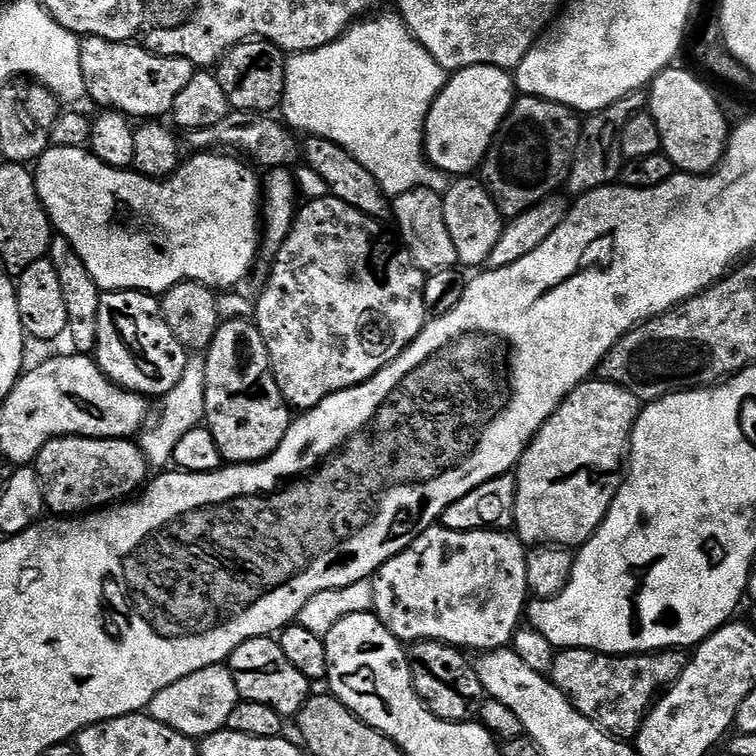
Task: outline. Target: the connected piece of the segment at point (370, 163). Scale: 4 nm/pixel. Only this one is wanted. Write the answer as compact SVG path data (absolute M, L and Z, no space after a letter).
M399 14L391 15L361 19L334 42L318 50L289 55L282 119L293 130L338 142L338 146L354 154L354 158L358 158L358 162L378 178L378 186L382 186L389 198L415 188L429 188L443 194L447 192L450 180L424 154L424 123L432 103L448 83L450 72L413 38L412 31L404 25Z

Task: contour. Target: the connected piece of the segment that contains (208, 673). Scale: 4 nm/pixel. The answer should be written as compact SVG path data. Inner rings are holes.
M211 664L166 686L166 690L159 692L148 703L146 712L158 722L162 722L182 734L193 738L203 738L227 729L230 714L239 700L241 698L234 686L232 671L224 664Z

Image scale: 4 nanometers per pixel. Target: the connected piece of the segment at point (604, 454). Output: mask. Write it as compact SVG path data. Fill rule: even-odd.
M599 378L585 380L558 405L514 469L516 501L512 507L512 520L516 524L515 535L525 545L563 546L572 550L583 546L594 535L620 489L622 476L616 471L625 467L632 427L641 407L642 401L630 394L630 390Z

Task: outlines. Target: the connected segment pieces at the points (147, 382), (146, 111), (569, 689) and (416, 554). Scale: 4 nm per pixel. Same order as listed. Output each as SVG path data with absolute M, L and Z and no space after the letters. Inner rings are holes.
M104 292L98 306L98 330L96 331L96 347L94 359L96 365L116 383L119 388L128 388L149 398L162 398L184 376L188 365L189 353L174 338L170 326L166 326L166 318L160 309L159 299L146 292Z
M85 36L80 42L84 91L104 110L122 112L129 118L164 118L171 113L174 98L190 82L194 65L186 58L159 56L139 44Z
M565 648L556 653L550 679L582 715L590 718L590 722L617 740L628 742L635 737L658 693L679 678L689 659L689 653L684 650L607 656L605 652L591 652L585 648Z
M433 526L424 529L416 541L409 548L402 550L394 558L390 558L383 566L371 577L372 589L374 590L374 606L372 611L376 613L384 626L394 634L396 639L401 642L415 642L418 640L437 640L443 644L451 644L453 648L469 650L473 648L473 653L483 654L492 652L495 648L507 648L511 645L512 636L516 629L521 627L522 621L526 616L526 605L530 600L528 591L528 579L526 578L526 562L528 552L525 545L521 543L515 535L500 532L504 530L481 530L478 532L459 532L450 530L443 526Z

